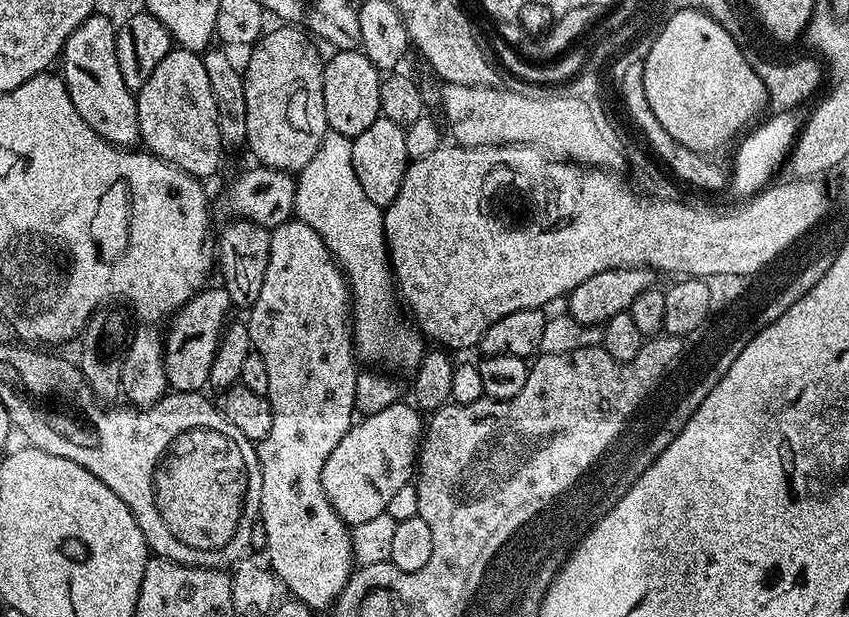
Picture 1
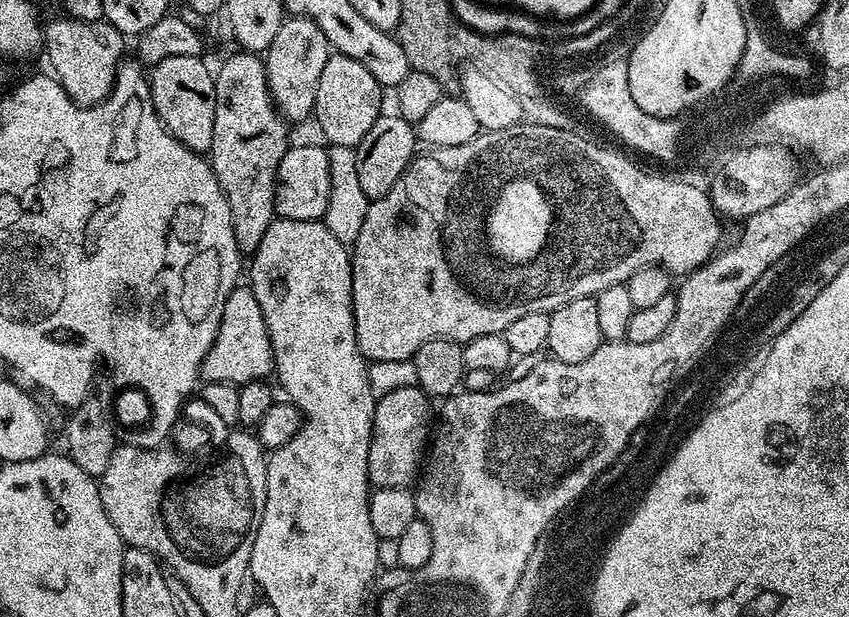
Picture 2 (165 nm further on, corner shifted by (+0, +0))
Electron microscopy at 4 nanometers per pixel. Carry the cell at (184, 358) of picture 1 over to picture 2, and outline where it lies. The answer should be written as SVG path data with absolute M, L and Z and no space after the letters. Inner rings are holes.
M237 286L226 298L226 310L214 346L206 354L200 367L200 375L207 383L226 383L239 386L251 380L264 380L274 372L272 343L266 330L266 318L262 318L262 306L254 298L251 287Z

